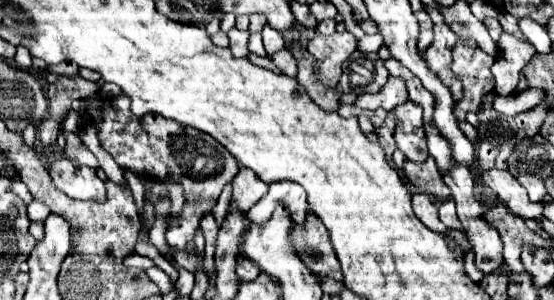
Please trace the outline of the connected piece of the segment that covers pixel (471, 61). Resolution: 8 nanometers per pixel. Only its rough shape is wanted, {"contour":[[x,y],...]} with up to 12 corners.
{"contour":[[461,56],[453,72],[465,94],[455,108],[457,120],[477,112],[483,94],[495,86],[495,56]]}

